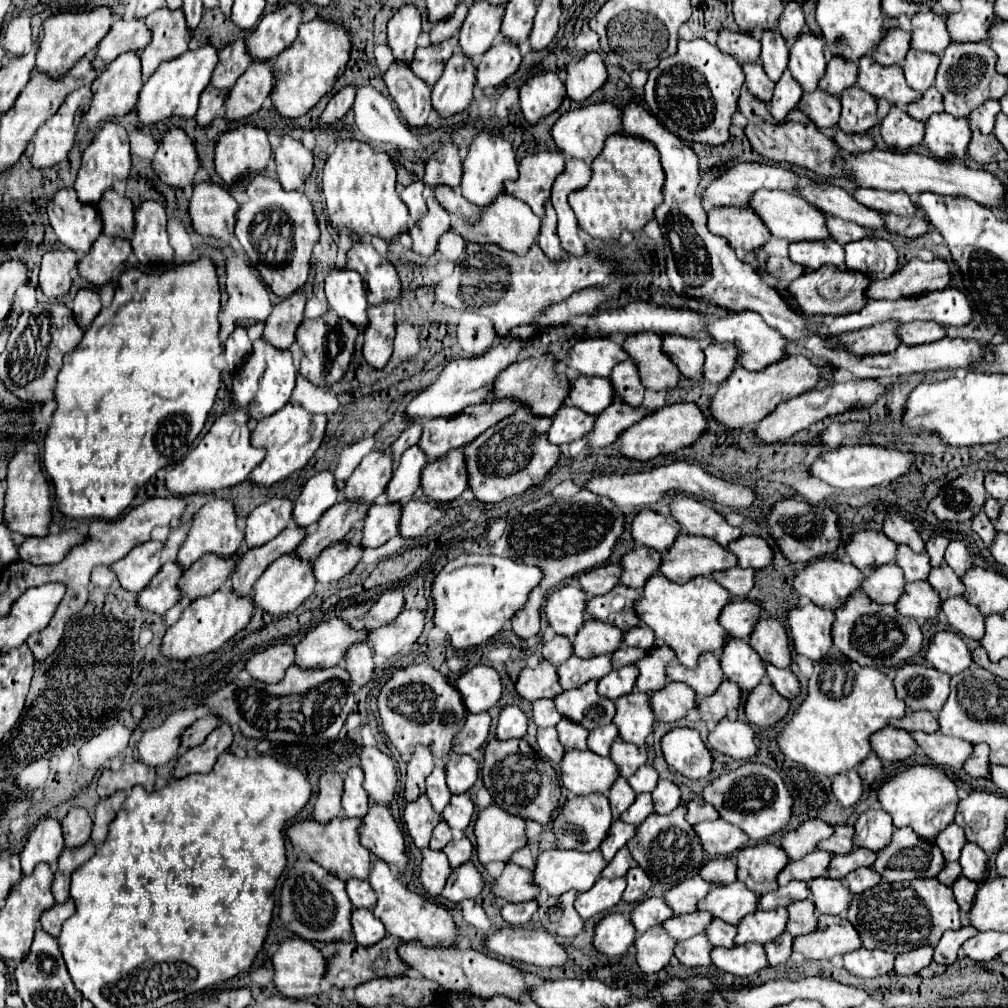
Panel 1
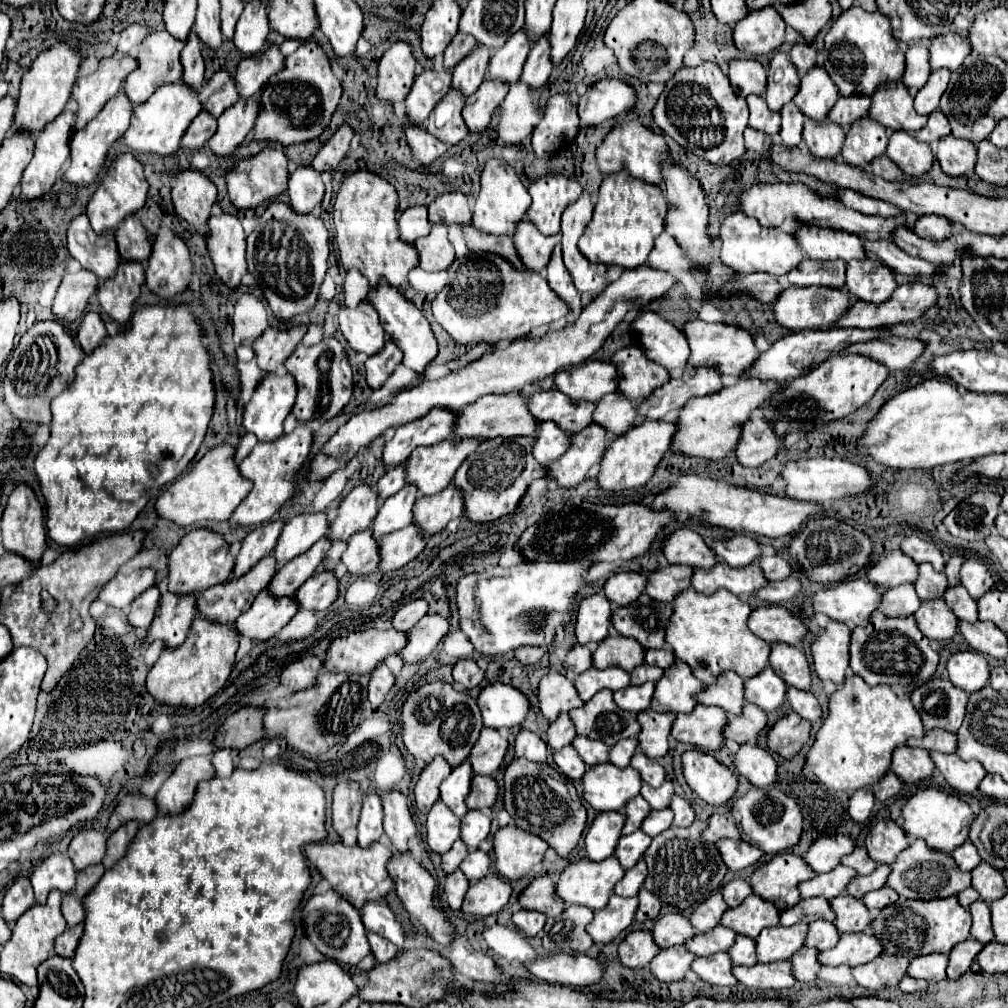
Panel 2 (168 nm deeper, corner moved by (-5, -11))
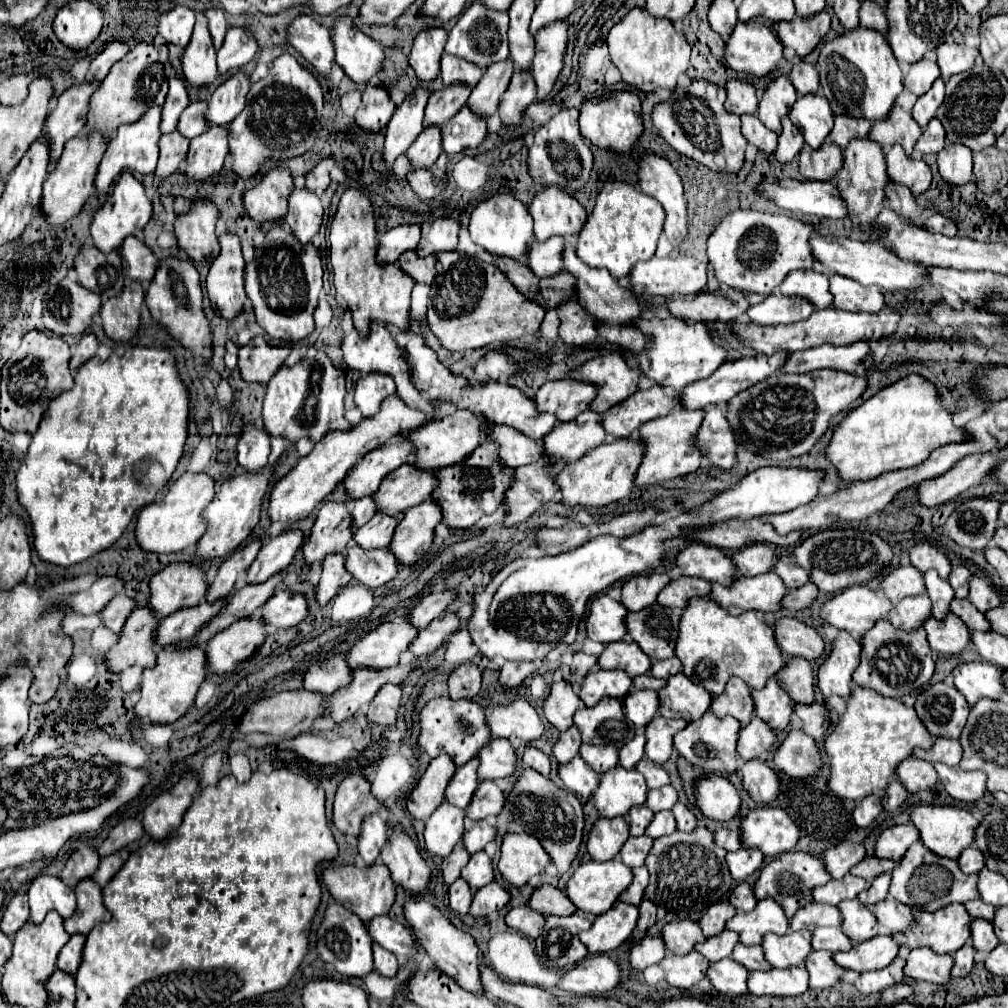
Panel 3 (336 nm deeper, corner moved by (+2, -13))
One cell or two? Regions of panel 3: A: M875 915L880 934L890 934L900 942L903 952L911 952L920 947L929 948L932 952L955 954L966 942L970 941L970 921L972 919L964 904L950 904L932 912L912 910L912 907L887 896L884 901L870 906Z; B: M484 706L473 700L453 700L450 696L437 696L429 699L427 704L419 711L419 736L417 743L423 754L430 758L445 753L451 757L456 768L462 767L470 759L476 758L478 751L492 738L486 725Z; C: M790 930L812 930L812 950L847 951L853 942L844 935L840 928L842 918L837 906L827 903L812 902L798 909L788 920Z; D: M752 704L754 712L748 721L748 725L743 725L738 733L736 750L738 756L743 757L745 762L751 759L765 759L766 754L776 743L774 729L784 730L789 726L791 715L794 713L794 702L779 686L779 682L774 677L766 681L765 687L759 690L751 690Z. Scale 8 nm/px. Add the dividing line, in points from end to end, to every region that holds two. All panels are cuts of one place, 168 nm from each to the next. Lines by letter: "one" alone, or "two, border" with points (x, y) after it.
A: two, border (912, 910), (911, 920), (907, 926), (891, 935)
B: one
C: two, border (839, 927), (820, 926), (812, 930)
D: two, border (754, 711), (763, 720), (773, 729)

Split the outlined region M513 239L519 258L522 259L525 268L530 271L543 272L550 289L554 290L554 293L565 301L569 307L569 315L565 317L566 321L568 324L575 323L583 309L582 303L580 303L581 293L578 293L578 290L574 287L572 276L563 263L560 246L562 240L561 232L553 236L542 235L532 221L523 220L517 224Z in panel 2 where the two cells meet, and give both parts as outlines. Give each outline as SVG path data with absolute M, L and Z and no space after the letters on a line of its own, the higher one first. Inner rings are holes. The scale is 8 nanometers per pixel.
M523 220L517 224L513 239L525 268L543 272L550 262L552 252L561 244L562 235L561 232L553 236L542 235L532 221Z
M560 245L552 252L550 262L543 270L543 275L545 275L550 289L554 290L554 293L568 305L569 315L565 317L566 321L568 324L575 323L583 309L582 303L580 303L581 293L578 293L574 287L572 276L566 270Z

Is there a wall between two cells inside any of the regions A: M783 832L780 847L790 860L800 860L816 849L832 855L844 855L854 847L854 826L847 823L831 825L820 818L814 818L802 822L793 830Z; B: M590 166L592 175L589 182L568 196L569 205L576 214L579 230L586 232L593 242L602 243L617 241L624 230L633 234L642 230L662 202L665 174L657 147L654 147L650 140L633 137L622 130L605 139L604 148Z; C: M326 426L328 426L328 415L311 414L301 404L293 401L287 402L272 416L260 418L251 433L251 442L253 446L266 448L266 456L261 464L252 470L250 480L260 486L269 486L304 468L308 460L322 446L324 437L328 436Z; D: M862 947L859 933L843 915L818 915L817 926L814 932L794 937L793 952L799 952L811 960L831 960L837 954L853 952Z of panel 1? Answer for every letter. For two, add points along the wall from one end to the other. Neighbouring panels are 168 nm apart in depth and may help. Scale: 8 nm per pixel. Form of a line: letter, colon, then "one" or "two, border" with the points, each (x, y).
A: two, border (832, 825), (832, 833), (823, 838), (816, 845), (816, 848)
B: one
C: one
D: one

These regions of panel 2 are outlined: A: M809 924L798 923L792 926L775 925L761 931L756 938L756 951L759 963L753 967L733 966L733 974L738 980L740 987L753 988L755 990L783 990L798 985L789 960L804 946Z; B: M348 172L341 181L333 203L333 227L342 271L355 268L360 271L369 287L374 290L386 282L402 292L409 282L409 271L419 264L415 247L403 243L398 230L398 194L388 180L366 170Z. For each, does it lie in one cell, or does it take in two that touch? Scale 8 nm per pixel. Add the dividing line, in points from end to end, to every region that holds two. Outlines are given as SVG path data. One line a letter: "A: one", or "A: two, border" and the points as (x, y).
A: two, border (788, 960), (779, 959), (771, 962), (759, 962)
B: one

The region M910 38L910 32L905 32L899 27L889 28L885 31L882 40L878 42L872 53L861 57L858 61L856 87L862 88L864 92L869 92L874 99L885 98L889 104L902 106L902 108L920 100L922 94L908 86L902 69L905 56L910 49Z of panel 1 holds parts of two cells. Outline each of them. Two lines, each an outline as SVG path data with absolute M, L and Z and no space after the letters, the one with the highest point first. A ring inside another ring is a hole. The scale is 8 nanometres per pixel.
M899 27L889 28L885 31L880 40L870 54L873 60L883 66L902 66L905 56L910 49L910 32L905 32Z
M865 55L858 61L856 87L869 92L874 99L885 98L889 104L902 108L920 100L922 96L920 92L908 86L902 66L883 66L870 55Z

